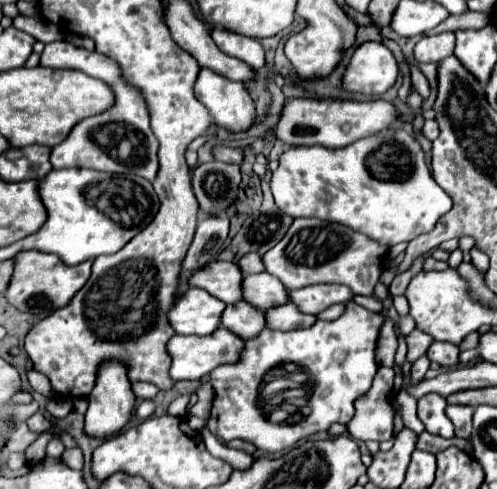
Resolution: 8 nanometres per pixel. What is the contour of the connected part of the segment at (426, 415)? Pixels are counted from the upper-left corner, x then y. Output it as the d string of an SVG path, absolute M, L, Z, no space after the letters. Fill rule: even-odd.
M429 393L429 395L419 399L417 417L425 425L425 431L451 439L451 437L455 437L453 435L453 423L445 415L445 405L447 403L445 403L445 399L441 395Z

